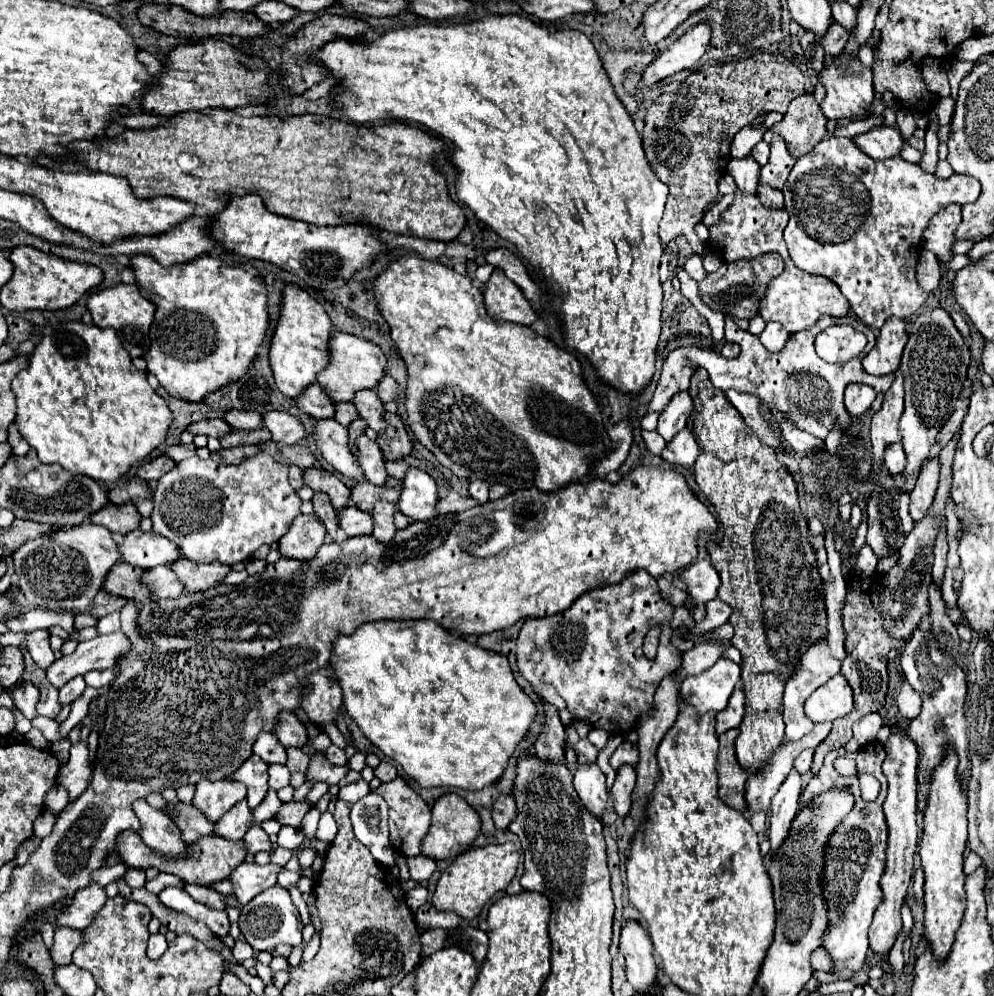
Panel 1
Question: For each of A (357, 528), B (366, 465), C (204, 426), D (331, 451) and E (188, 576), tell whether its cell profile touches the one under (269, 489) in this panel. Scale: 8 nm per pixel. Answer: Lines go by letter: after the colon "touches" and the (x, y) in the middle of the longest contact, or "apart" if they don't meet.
A: apart
B: apart
C: apart
D: apart
E: touches (206, 562)

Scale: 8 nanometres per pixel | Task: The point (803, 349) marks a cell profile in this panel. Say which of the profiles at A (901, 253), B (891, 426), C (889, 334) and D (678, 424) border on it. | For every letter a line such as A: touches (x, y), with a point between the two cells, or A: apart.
A: touches (863, 322)
B: touches (892, 383)
C: touches (866, 355)
D: touches (673, 397)

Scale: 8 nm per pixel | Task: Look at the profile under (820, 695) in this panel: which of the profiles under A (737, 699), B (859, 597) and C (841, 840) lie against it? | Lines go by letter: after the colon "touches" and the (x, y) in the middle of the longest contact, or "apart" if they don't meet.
A: apart
B: touches (852, 697)
C: apart

